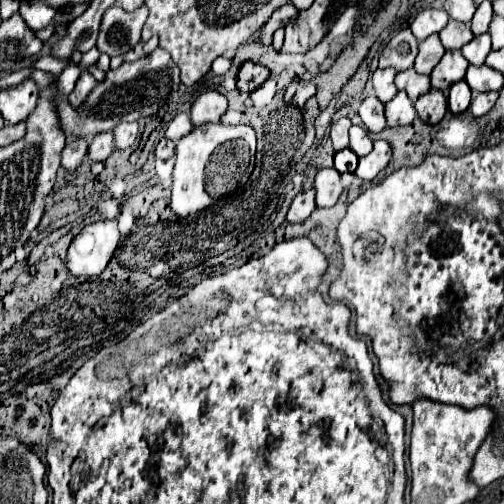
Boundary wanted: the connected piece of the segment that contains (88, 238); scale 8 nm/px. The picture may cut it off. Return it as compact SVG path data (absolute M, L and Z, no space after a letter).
M105 219L83 227L71 241L67 253L67 267L73 275L95 277L101 275L111 261L119 243L117 219Z

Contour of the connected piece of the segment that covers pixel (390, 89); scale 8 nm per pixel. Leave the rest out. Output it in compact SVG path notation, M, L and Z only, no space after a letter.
M387 67L387 69L377 69L373 73L373 89L375 89L375 95L377 99L381 99L383 103L391 101L395 95L397 95L397 87L393 83L395 79L395 69L393 67Z

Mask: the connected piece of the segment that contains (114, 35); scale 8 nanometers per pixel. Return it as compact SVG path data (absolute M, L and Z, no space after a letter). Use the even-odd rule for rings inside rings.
M113 5L105 11L101 19L97 49L109 57L125 55L141 39L141 27L147 19L145 5L127 13L119 5Z

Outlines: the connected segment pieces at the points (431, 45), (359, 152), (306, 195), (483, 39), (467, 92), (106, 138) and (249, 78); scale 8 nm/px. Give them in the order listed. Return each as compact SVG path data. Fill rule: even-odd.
M431 35L425 41L419 43L419 55L415 59L415 71L417 73L431 73L433 67L441 61L445 53L445 47L439 41L439 35Z
M357 125L351 127L351 143L349 143L349 149L357 157L365 157L365 155L371 153L373 141L369 139L369 135L367 135L367 131L363 127L357 127Z
M313 189L301 191L301 193L293 199L293 203L291 203L285 219L287 219L289 223L301 223L301 221L305 221L305 219L311 215L313 209L315 209L315 191L313 191Z
M483 33L483 35L475 37L471 43L461 47L461 53L467 57L467 61L471 65L483 65L485 57L489 55L489 51L491 51L491 37L489 37L489 33Z
M459 81L459 83L453 83L451 85L451 91L449 91L449 97L447 97L447 103L449 103L449 109L451 113L463 113L469 103L471 103L471 89L465 81Z
M97 133L87 149L89 161L105 161L113 151L113 133Z
M247 61L247 63L243 63L239 67L239 73L237 73L237 89L251 93L257 87L261 87L267 77L269 77L269 69L267 67Z

